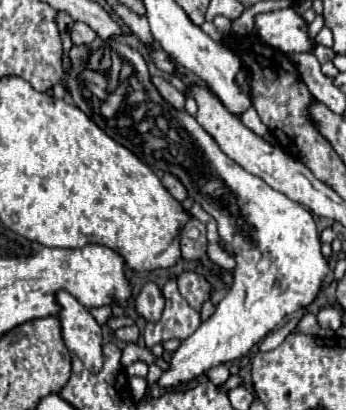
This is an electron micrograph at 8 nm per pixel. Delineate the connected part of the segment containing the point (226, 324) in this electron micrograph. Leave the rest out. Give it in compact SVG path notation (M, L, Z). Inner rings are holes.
M96 37L90 45L72 45L68 57L70 67L68 71L64 71L62 83L74 105L80 107L114 141L128 147L154 171L170 171L172 175L176 175L188 189L188 193L202 205L202 209L218 221L218 233L222 241L236 255L238 265L228 295L218 303L216 311L206 321L202 321L196 333L192 333L192 337L180 343L180 347L172 353L168 361L168 369L164 369L164 373L156 381L162 389L176 389L178 385L202 377L216 365L244 357L254 343L264 339L284 319L284 315L296 313L300 307L306 307L316 299L322 279L328 271L328 263L320 253L318 229L312 213L306 207L284 197L284 193L274 191L260 177L246 173L240 165L236 165L220 151L216 141L198 125L192 115L168 105L158 93L158 89L152 85L148 65L138 49L118 43L114 39L104 41Z

